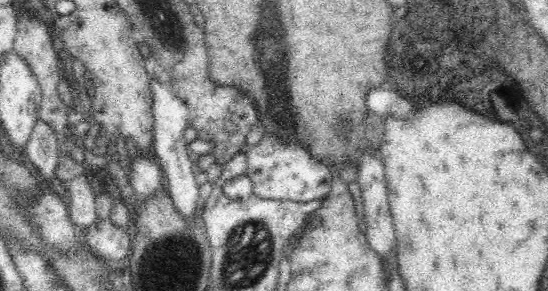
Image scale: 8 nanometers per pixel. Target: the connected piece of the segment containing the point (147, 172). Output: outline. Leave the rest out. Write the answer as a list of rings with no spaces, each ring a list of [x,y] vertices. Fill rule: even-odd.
[[[138,153],[135,159],[130,161],[130,184],[140,200],[155,197],[159,193],[162,181],[160,166],[151,162],[151,157]]]

